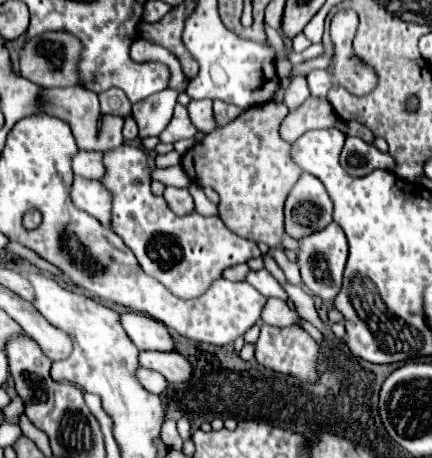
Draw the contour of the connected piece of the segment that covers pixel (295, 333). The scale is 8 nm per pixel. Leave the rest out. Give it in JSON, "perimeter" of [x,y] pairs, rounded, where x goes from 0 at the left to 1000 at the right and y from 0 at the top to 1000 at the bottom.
{"perimeter":[[[606,710],[602,740],[593,749],[593,788],[602,797],[611,797],[630,810],[644,810],[644,814],[708,828],[708,832],[731,832],[736,828],[731,784],[736,784],[736,753],[694,710],[653,714],[653,718],[630,714],[630,710]]]}

